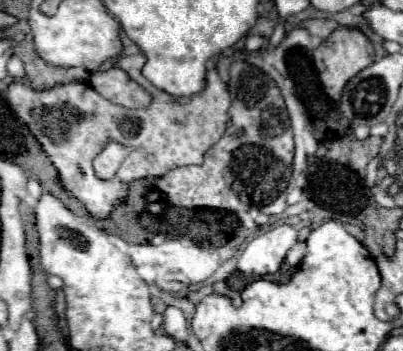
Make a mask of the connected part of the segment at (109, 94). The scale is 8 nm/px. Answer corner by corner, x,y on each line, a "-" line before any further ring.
115,67
91,73
89,85
107,101
117,103
121,107
145,109
151,105
151,95
139,83
135,83
125,71

